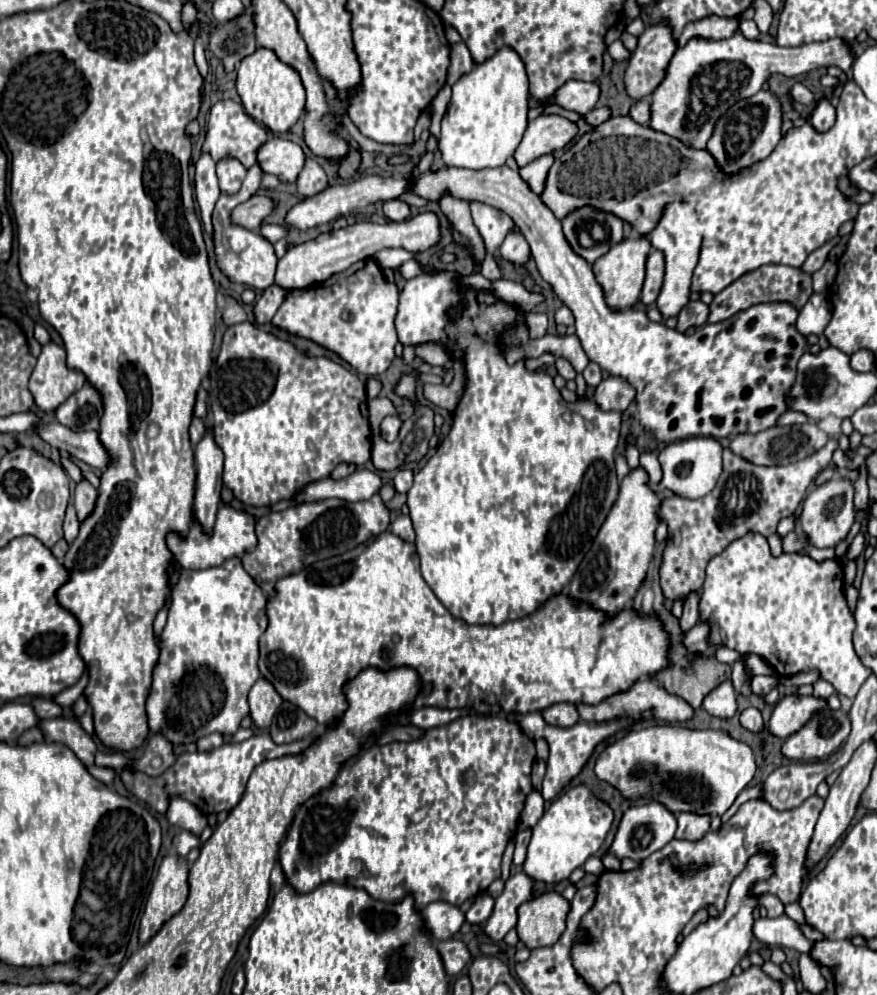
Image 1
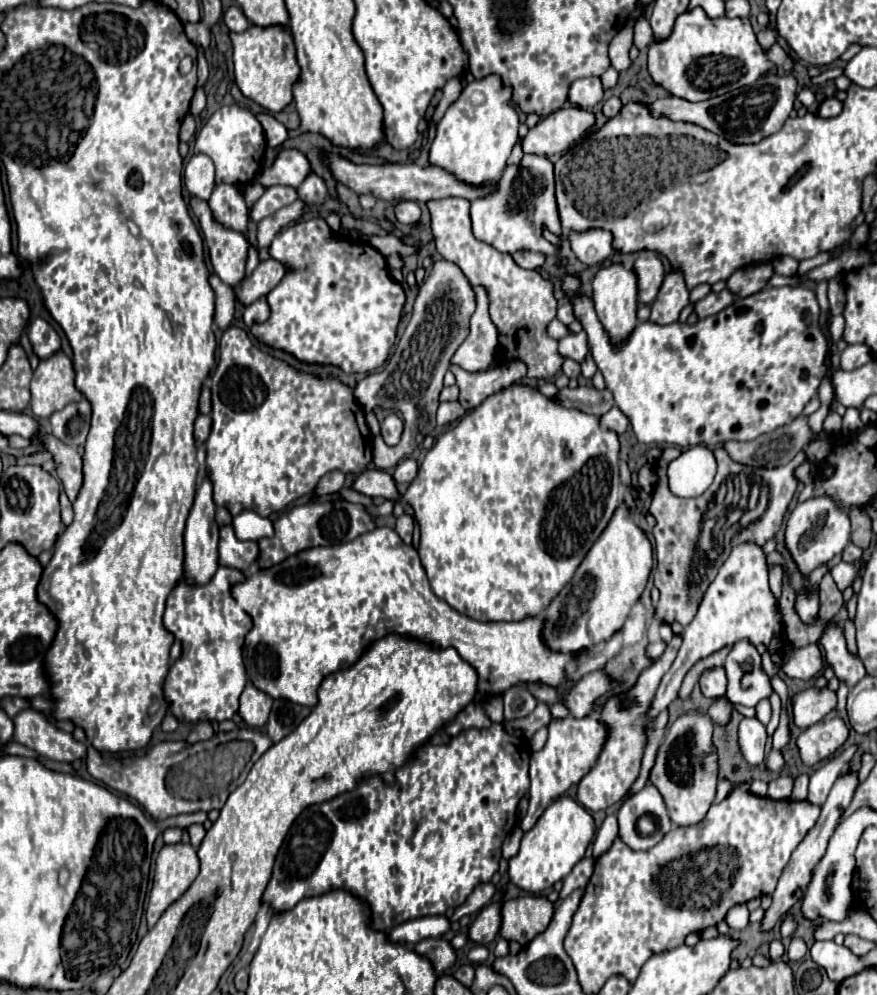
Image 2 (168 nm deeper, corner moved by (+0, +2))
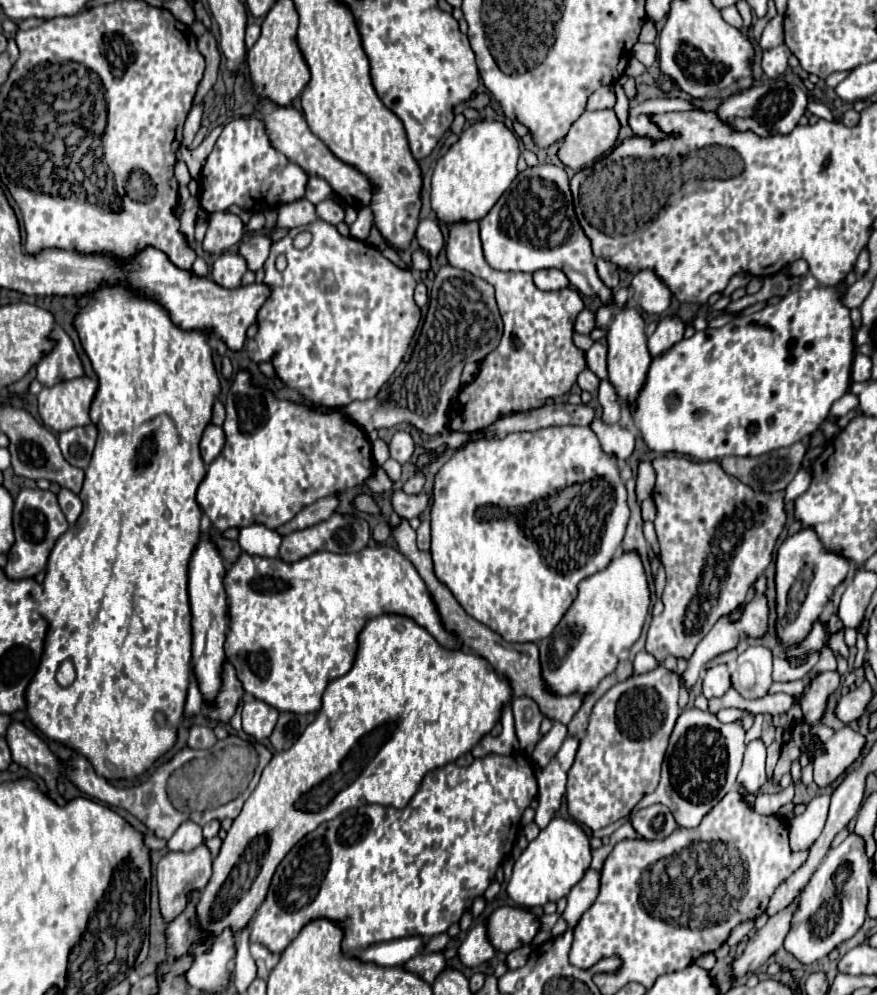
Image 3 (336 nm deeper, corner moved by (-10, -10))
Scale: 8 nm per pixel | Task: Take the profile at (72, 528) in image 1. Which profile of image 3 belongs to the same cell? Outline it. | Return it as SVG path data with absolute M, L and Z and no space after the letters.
M64 488L58 494L58 504L60 504L66 520L70 522L70 526L74 526L76 520L78 520L78 516L82 514L82 502L80 502L80 498L74 492L70 492L70 490Z

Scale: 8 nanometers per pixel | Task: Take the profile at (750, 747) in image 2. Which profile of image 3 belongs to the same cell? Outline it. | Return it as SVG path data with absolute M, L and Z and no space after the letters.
M760 738L748 742L746 752L744 752L744 762L742 762L742 768L738 774L738 782L744 784L744 788L750 792L750 796L746 796L746 802L754 804L754 796L768 782L768 778L766 778L766 744Z

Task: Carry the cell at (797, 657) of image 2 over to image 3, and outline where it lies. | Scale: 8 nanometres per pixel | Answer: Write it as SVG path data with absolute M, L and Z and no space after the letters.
M836 670L834 672L822 672L812 680L808 692L802 694L802 698L798 700L806 722L812 722L812 724L820 722L826 700L838 688L838 684L840 684L840 674Z

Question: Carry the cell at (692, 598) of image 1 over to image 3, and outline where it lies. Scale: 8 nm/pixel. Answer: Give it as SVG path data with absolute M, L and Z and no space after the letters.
M664 666L630 676L612 686L590 714L588 734L580 740L576 762L568 772L568 812L582 826L600 830L626 816L660 780L660 766L670 732L680 716L680 676Z

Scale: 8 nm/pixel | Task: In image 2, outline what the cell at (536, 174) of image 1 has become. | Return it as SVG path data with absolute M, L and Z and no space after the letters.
M524 154L522 162L518 166L506 166L506 168L518 168L516 172L502 172L502 176L498 178L494 190L486 196L480 196L476 200L472 200L472 208L470 208L470 216L472 216L472 230L474 236L496 248L498 252L504 254L514 254L518 250L528 250L528 252L540 252L546 256L560 256L562 248L550 244L544 236L542 230L550 230L556 236L562 236L562 226L560 226L560 216L558 216L558 206L556 206L556 196L554 196L554 166L546 156L536 156L536 154Z

